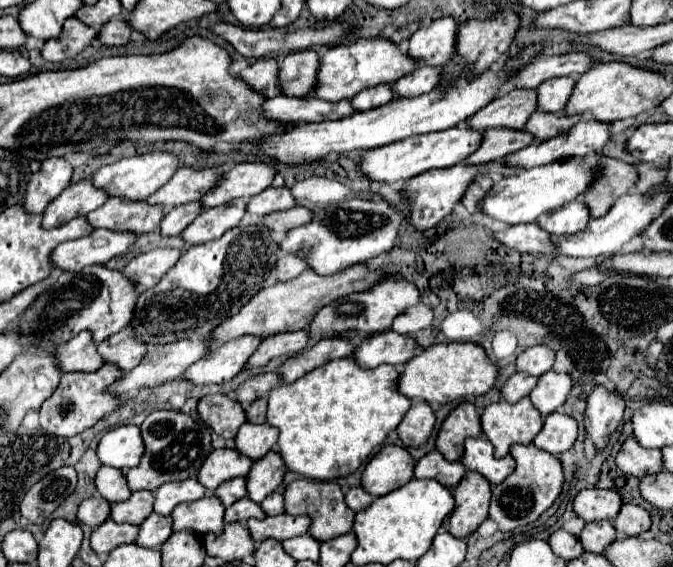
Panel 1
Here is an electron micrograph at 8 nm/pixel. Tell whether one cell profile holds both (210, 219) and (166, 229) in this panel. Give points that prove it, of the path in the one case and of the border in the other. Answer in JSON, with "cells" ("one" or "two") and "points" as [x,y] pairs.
{"cells":"two","points":[[180,236],[181,232],[184,232],[185,228],[204,209]]}

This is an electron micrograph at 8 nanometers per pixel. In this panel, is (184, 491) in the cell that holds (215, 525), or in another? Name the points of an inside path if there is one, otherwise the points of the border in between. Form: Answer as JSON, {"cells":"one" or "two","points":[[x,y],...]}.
{"cells":"two","points":[[171,515],[173,513],[173,510],[179,504],[197,501],[201,498],[204,498],[206,495]]}

